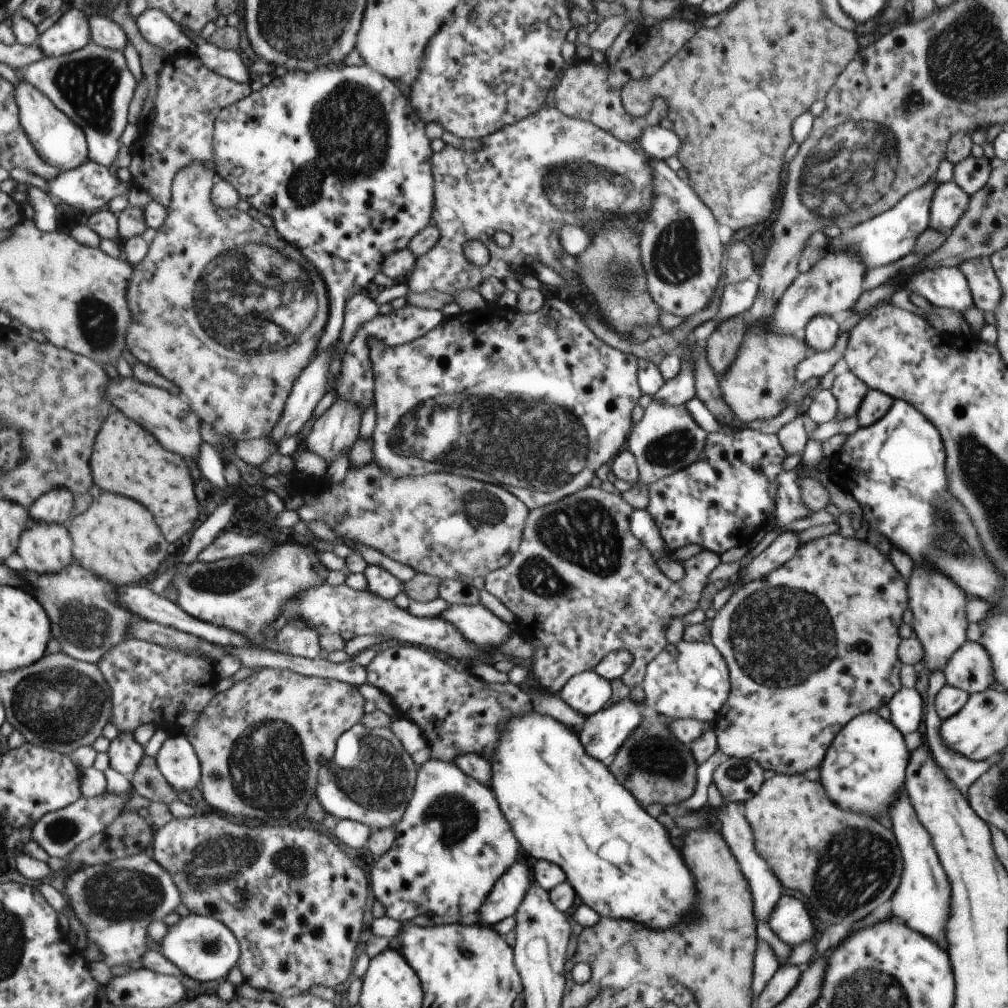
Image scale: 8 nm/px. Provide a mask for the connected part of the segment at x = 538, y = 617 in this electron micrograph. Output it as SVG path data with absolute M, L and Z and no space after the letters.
M586 486L583 490L579 490L575 494L568 495L567 498L561 498L553 503L541 506L540 508L531 508L528 510L528 520L525 522L523 529L523 537L521 538L519 549L513 558L509 561L507 566L494 570L492 573L486 574L484 578L484 589L494 596L513 613L513 616L519 619L519 622L525 624L524 636L533 648L533 658L531 658L531 673L537 680L537 684L549 692L551 695L556 695L565 685L569 678L579 674L584 670L594 670L599 664L601 658L605 657L607 652L615 650L627 650L631 654L631 666L627 672L621 676L621 682L631 689L637 684L643 685L644 674L647 672L647 666L651 663L653 657L659 654L665 648L667 640L665 640L665 628L673 618L680 618L689 614L692 610L698 608L698 600L701 596L703 587L707 584L709 574L722 562L721 557L718 557L713 552L703 549L701 552L695 554L691 558L684 560L682 567L684 568L684 577L677 582L673 582L660 570L657 570L653 558L647 548L641 544L640 539L636 537L631 531L631 508L625 504L625 501L620 495L611 494L603 491L600 487L594 488L593 486Z

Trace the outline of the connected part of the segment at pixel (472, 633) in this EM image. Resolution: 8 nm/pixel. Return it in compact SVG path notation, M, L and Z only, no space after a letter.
M449 605L438 617L455 626L469 642L483 648L495 648L503 644L511 632L507 623L494 616L483 605Z

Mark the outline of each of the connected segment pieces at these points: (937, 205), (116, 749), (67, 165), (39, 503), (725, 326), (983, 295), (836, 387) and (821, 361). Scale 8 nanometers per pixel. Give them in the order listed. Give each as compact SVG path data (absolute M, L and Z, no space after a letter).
M952 179L938 184L931 194L928 227L948 235L965 213L970 200Z
M120 732L111 740L108 749L110 766L130 778L135 776L141 760L145 758L143 746L137 742L133 732Z
M23 76L19 78L21 78L21 84L17 86L17 104L20 106L21 124L32 139L33 146L38 148L41 158L50 165L61 168L61 171L73 170L89 161L89 145L85 132L62 110L59 110L41 90L27 84Z
M55 488L43 494L29 509L31 518L45 524L65 524L71 518L73 492L67 488Z
M741 314L721 321L706 338L706 360L717 377L732 366L745 334L745 317Z
M988 257L965 260L957 266L961 274L968 281L969 290L972 291L973 304L981 312L991 312L999 304L1001 287L995 278Z
M849 369L834 376L829 390L837 402L837 414L833 420L839 421L855 416L867 389L868 386L863 384Z
M848 332L840 333L831 350L814 352L808 355L805 360L801 360L795 366L795 380L797 380L798 384L803 384L803 382L807 382L811 378L819 380L824 374L831 371L833 364L842 357L848 336Z

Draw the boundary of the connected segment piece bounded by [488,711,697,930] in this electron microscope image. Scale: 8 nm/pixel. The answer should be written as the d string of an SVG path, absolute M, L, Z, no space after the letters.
M535 711L509 718L509 722L505 724L505 728L501 730L501 738L497 738L495 750L491 752L488 763L489 766L491 766L491 780L489 780L488 787L496 796L500 810L508 820L509 826L512 828L513 834L519 840L521 848L536 860L549 860L549 862L553 862L553 864L559 866L559 868L563 870L563 874L565 874L569 886L575 891L578 903L585 904L585 906L591 908L591 910L600 917L627 919L637 924L645 922L645 926L653 926L653 928L657 928L657 930L669 928L669 926L677 924L677 922L685 916L685 912L687 912L691 906L695 906L693 902L697 902L697 896L695 896L693 882L691 882L689 872L687 872L687 868L683 866L681 858L677 856L677 850L669 844L667 832L663 830L663 826L659 826L659 824L633 800L633 796L631 796L623 786L619 786L619 784L615 782L615 778L607 772L607 768L605 768L601 762L597 762L597 760L593 760L593 758L589 758L589 756L585 754L579 736L575 736L573 732L569 732L563 724L559 724L559 721L549 715L540 715Z

